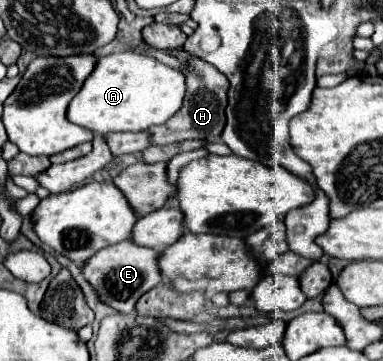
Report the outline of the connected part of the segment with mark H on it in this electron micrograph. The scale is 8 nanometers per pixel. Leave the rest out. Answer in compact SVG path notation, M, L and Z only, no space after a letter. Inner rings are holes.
M176 49L174 57L182 63L182 75L186 77L186 95L184 103L170 117L166 123L158 127L150 127L150 143L152 145L170 145L186 139L202 139L202 141L220 141L224 131L224 109L226 109L226 93L228 93L228 79L218 69L214 69L204 59L186 53L186 49Z

